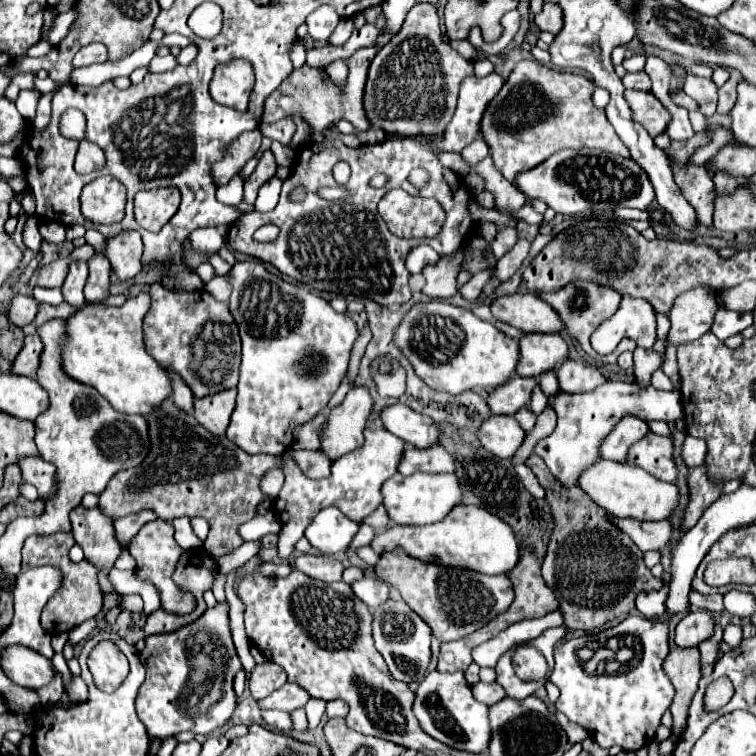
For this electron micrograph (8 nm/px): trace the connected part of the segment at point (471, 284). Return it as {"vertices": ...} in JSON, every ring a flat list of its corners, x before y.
{"vertices":[[487,268,487,270,483,270,483,272,473,274,473,276,471,276,471,280,459,288,459,294,461,294,467,302,477,300,477,296,479,296,479,292,481,292,483,284,487,282,487,272,491,272,491,268]]}

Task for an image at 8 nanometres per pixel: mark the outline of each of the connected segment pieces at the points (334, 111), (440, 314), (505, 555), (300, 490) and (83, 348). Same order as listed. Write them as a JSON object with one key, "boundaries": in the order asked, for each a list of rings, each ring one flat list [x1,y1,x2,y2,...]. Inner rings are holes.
{"boundaries":[[[359,48,349,58,349,76,343,88,335,86,325,74,325,70,311,68,307,64,299,70,293,70,287,80,283,80,283,84,265,100,263,122,277,122,285,118,287,112,303,112,303,116,307,116,307,122,311,124,311,132,321,132,331,126,331,122,341,118,349,120,359,130,369,130,371,124,367,124,367,116,363,116,363,84,367,80,367,68,375,54,377,48]],[[439,300,413,306,395,332,395,344,431,388,447,390,449,394,461,394,473,388,491,392,513,378,521,358,519,344,513,338,473,312,447,306]],[[457,504,451,514,447,514,443,520,429,524,429,526,391,526,383,532,379,532,375,536,375,540,371,542,371,548,377,554,387,552,387,548,403,548,405,552,411,552,411,556,419,556,421,560,431,560,437,564,447,564,453,568,471,568,475,572,483,572,483,574,507,574,511,572,511,568,515,568,515,564,519,562,519,542,511,530,509,524,505,524,501,518,493,516,491,512,487,512,485,508,479,506,467,506,467,504]],[[367,428,365,430,365,444,363,448,357,448,355,452,349,452,335,460,335,466,331,468,331,478,323,480,312,480,307,478,300,468,289,458,282,454,280,456,284,473,284,484,281,494,277,496,273,508,281,520,281,534,279,534,279,558,289,558,299,538,303,538,305,528,313,522,315,514,327,506,339,508,349,520,363,522,381,502,381,484,391,478,397,472,397,466,403,458,405,442,393,436,389,430,381,428]],[[139,294,121,308,83,306,67,320,69,340,63,346,63,370,71,378,97,388,123,414,147,416,173,394,169,372,145,350,141,324,147,310,149,294]]]}

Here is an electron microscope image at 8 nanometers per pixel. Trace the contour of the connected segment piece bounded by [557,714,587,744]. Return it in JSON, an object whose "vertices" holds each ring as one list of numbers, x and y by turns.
{"vertices":[[557,714,559,718,561,718,561,724,563,724,563,728,565,728,565,732,567,732,567,736,569,736,569,744,575,744,575,742,583,742,585,738,587,738,587,732,579,726,579,724,573,724,573,722,569,722,563,714]]}

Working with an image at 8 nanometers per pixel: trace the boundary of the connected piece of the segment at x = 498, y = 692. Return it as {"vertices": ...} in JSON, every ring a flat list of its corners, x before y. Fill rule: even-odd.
{"vertices":[[479,682,479,684,471,686,471,690,473,690,473,696,475,696,479,702,487,704,487,706,493,706,493,704,497,704,499,700,503,700,503,698,507,696,505,690,503,690,503,686,497,684,497,682,493,682,493,684]]}

